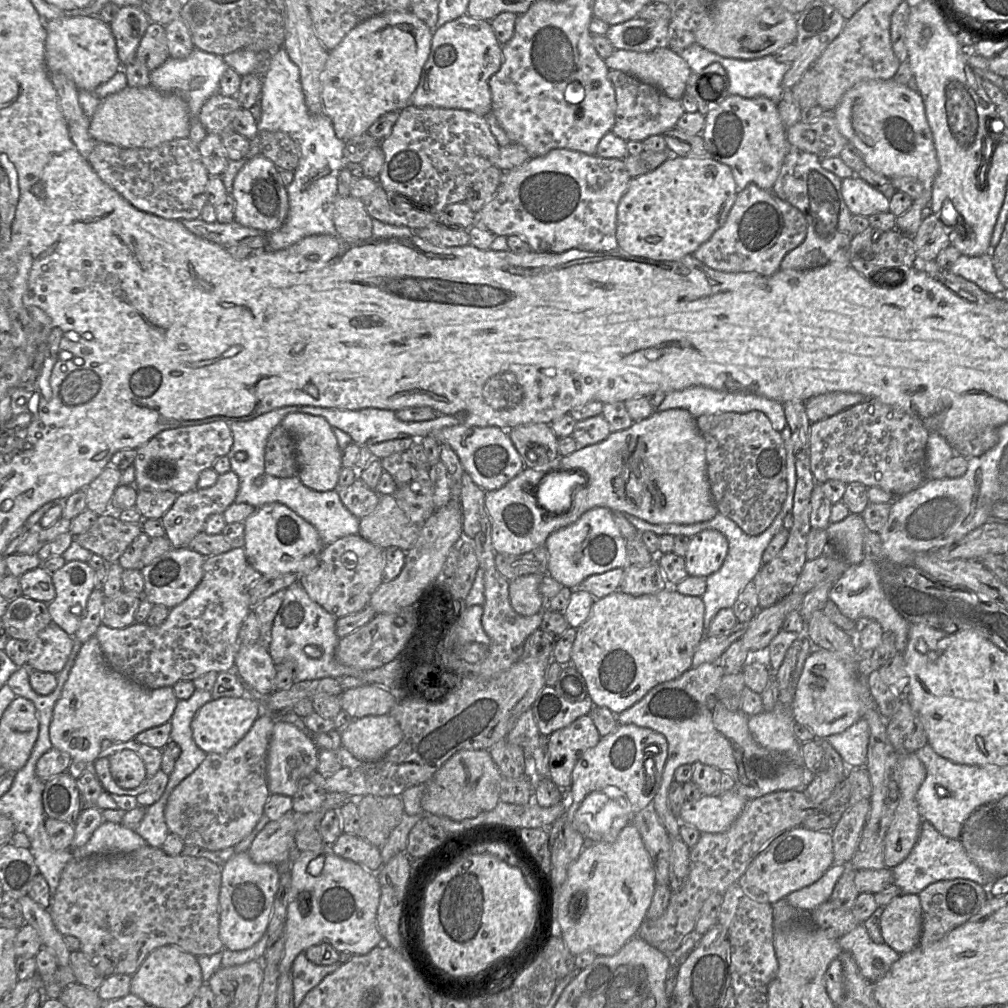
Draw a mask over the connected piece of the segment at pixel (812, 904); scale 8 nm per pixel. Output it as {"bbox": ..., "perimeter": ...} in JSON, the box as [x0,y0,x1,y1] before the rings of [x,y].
{"bbox":[785,864,846,911],"perimeter":[[[833,864],[816,882],[786,896],[785,900],[797,910],[812,911],[830,899],[833,889],[846,866]]]}

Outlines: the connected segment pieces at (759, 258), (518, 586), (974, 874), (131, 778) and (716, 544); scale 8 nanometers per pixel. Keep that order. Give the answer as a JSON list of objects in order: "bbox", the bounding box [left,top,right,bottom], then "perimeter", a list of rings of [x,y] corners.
[{"bbox":[692,183,807,276],"perimeter":[[[754,183],[739,191],[725,223],[692,255],[706,266],[722,272],[757,272],[771,276],[780,269],[784,256],[798,247],[805,239],[807,222],[803,213],[780,199],[772,190],[765,190]]]},{"bbox":[509,574,546,616],"perimeter":[[[528,574],[509,581],[509,599],[516,613],[531,616],[545,608],[546,600],[539,590],[543,576]]]},{"bbox":[891,821,991,895],"perimeter":[[[927,821],[922,822],[919,838],[908,857],[891,870],[893,873],[893,885],[900,888],[901,895],[919,895],[926,887],[935,882],[954,879],[968,879],[976,882],[977,884],[986,887],[986,895],[987,891],[990,891],[991,889],[990,878],[984,875],[980,868],[967,856],[960,839],[950,839],[941,835],[933,825]]]},{"bbox":[108,749,145,789],"perimeter":[[[125,749],[112,754],[108,759],[111,776],[119,787],[134,789],[144,780],[145,765],[136,752]]]},{"bbox":[684,530,728,578],"perimeter":[[[703,530],[690,538],[684,556],[686,571],[690,576],[706,578],[722,566],[728,553],[728,541],[717,530]]]}]

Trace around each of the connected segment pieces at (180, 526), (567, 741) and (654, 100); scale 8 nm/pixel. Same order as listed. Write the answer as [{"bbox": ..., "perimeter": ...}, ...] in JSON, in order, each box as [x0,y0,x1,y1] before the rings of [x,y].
[{"bbox":[161,471,239,548],"perimeter":[[[228,471],[218,476],[216,483],[208,488],[195,489],[179,494],[172,507],[161,518],[165,528],[165,536],[172,543],[172,548],[187,548],[195,536],[204,531],[207,518],[213,514],[223,514],[231,506],[239,490],[239,478],[233,471]]]},{"bbox":[547,715,601,787],"perimeter":[[[589,715],[556,730],[547,740],[549,778],[558,787],[570,787],[572,771],[582,754],[595,747],[601,736]]]},{"bbox":[609,70,685,141],"perimeter":[[[609,70],[616,97],[615,124],[611,131],[625,141],[641,141],[652,135],[663,135],[676,127],[685,110],[681,100],[669,98],[658,88],[643,83],[620,70]]]}]

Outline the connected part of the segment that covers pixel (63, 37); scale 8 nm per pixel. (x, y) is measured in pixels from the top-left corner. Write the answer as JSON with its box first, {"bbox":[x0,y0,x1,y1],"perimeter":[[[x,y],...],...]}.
{"bbox":[45,16,121,92],"perimeter":[[[62,16],[45,21],[45,65],[49,73],[62,73],[78,90],[93,92],[121,68],[110,24],[98,16]]]}

